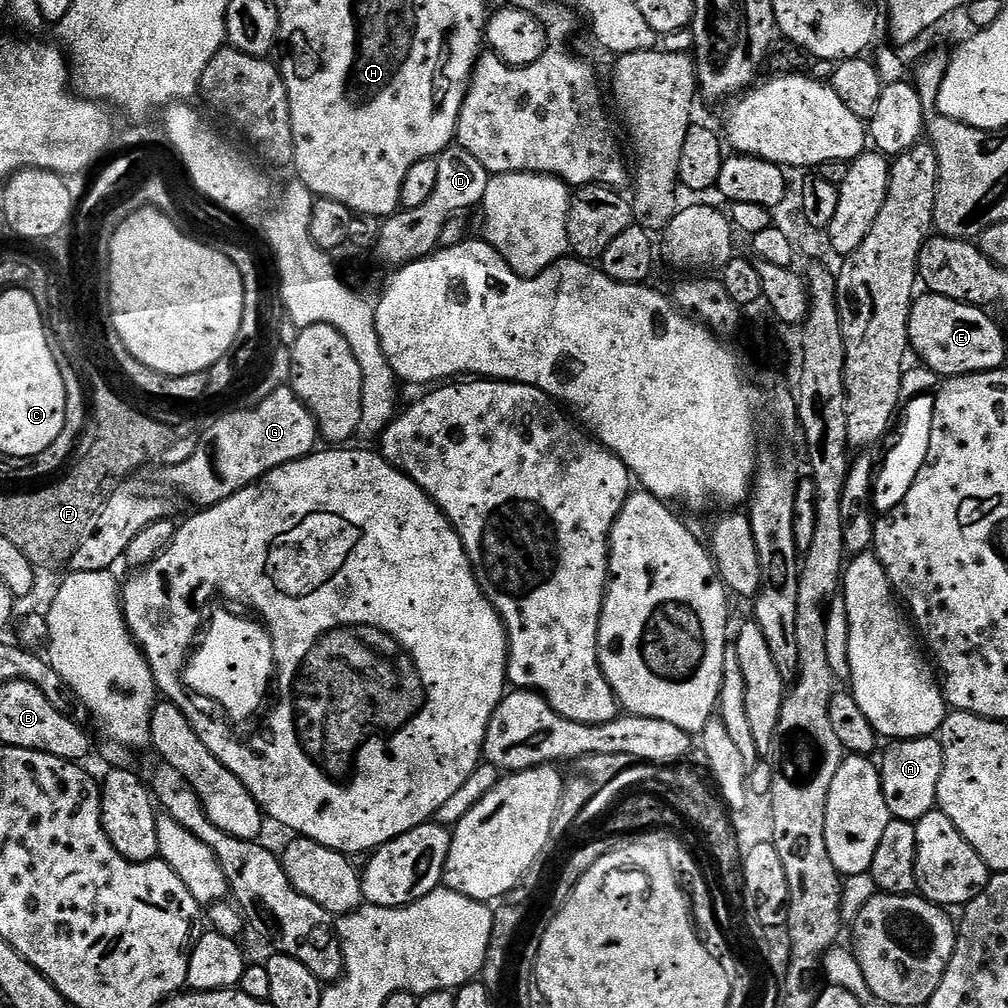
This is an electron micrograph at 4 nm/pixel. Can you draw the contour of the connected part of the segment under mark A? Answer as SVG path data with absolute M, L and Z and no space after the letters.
M919 736L913 740L897 740L887 746L884 761L879 761L878 767L888 815L897 820L921 820L937 807L938 782L944 769L940 741L936 736Z

